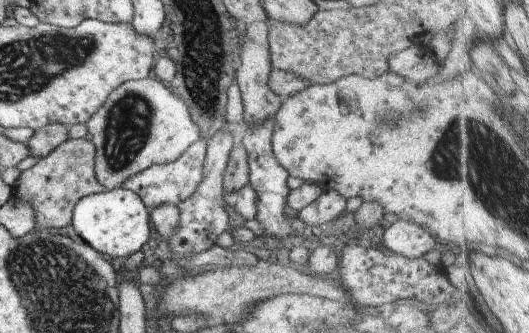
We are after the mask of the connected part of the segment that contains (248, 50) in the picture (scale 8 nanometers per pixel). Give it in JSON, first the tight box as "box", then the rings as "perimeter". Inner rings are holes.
{"box":[235,39,282,126],"perimeter":[[[248,39],[242,42],[240,67],[235,73],[242,95],[243,120],[246,126],[262,124],[280,108],[282,99],[268,88],[272,69],[269,49],[265,45]]]}

